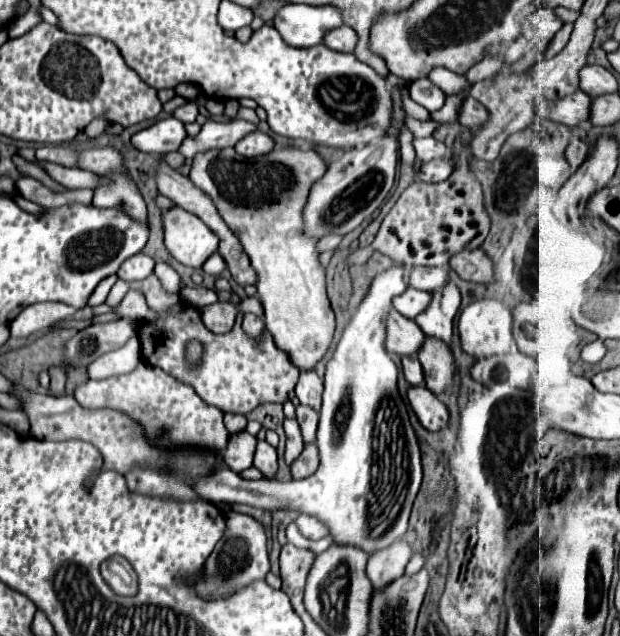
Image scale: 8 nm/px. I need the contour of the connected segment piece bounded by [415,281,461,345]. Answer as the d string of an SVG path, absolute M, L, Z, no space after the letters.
M447 281L443 287L431 291L429 307L415 317L417 325L423 329L425 335L439 337L447 345L451 343L453 335L453 317L461 305L459 289L453 281Z

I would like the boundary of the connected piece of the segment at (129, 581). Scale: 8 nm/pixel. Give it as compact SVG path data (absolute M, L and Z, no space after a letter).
M111 557L101 565L101 577L121 597L137 595L137 573L123 557Z

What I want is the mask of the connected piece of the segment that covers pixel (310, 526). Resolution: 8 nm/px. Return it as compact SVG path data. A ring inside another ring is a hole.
M299 515L297 521L295 521L299 527L301 527L301 533L309 539L321 539L327 535L325 527L321 527L321 523L317 523L313 517L309 515Z

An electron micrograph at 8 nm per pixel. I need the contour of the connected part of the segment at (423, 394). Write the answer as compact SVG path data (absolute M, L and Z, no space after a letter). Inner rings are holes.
M409 387L407 399L411 403L411 409L419 417L421 425L429 431L439 431L447 425L449 413L447 407L427 389L427 387Z

